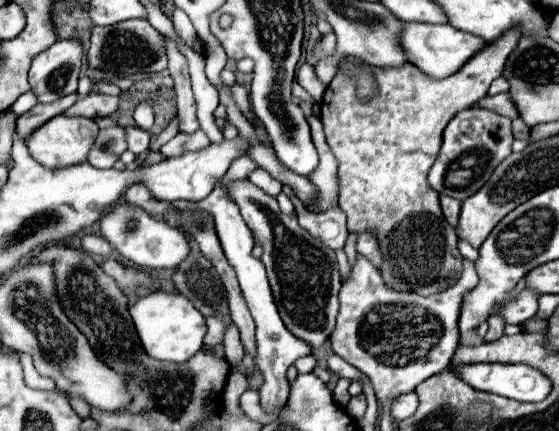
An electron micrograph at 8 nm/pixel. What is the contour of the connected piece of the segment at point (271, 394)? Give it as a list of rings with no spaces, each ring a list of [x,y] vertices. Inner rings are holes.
[[[215,186],[215,190],[201,202],[169,202],[177,210],[187,210],[187,208],[193,208],[193,210],[203,210],[203,212],[209,212],[213,216],[213,222],[215,222],[215,230],[217,230],[217,238],[221,242],[221,248],[229,260],[229,264],[233,266],[235,274],[237,274],[237,280],[241,284],[241,290],[243,290],[243,296],[247,300],[247,306],[251,310],[251,316],[255,320],[255,326],[257,326],[257,366],[265,378],[265,384],[261,386],[259,390],[259,396],[261,396],[261,408],[267,410],[267,412],[273,412],[281,406],[285,406],[287,398],[289,398],[289,382],[287,382],[287,368],[299,358],[299,356],[305,356],[305,354],[311,354],[311,348],[303,342],[303,340],[297,340],[297,336],[293,336],[279,312],[277,312],[277,306],[273,302],[273,296],[271,296],[271,288],[269,288],[269,282],[267,282],[267,274],[265,274],[265,266],[261,264],[259,258],[255,258],[251,254],[255,242],[253,242],[253,236],[251,236],[251,230],[247,228],[247,224],[243,222],[241,214],[239,214],[239,208],[225,196],[223,188]]]

